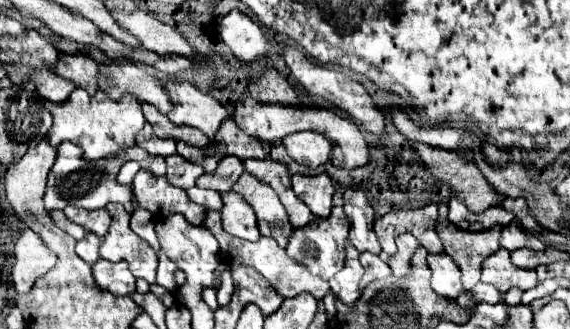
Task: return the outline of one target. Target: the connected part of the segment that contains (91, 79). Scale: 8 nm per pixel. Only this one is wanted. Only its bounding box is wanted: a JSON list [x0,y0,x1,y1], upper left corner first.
[54,53,98,95]

